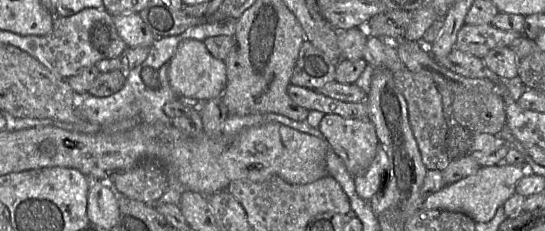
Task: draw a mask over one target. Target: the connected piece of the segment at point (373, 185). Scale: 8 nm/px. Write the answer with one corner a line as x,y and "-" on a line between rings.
379,143
376,155
368,169
354,177
356,192
358,196
370,201
372,196
382,188
385,183
388,170
388,157
383,146

